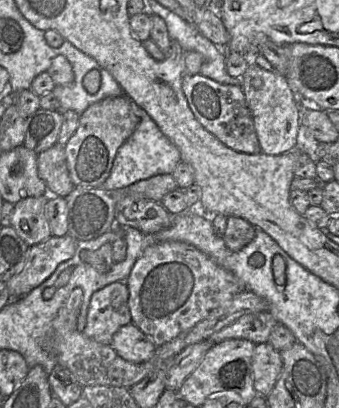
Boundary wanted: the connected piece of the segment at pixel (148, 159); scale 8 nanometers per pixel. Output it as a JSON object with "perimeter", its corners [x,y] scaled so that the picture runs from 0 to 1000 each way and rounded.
{"perimeter":[[[386,248],[386,260],[410,289],[410,301],[345,370],[324,429],[298,456],[310,466],[357,463],[457,429],[507,426],[534,397],[525,363],[475,324],[442,282],[395,248]]]}

